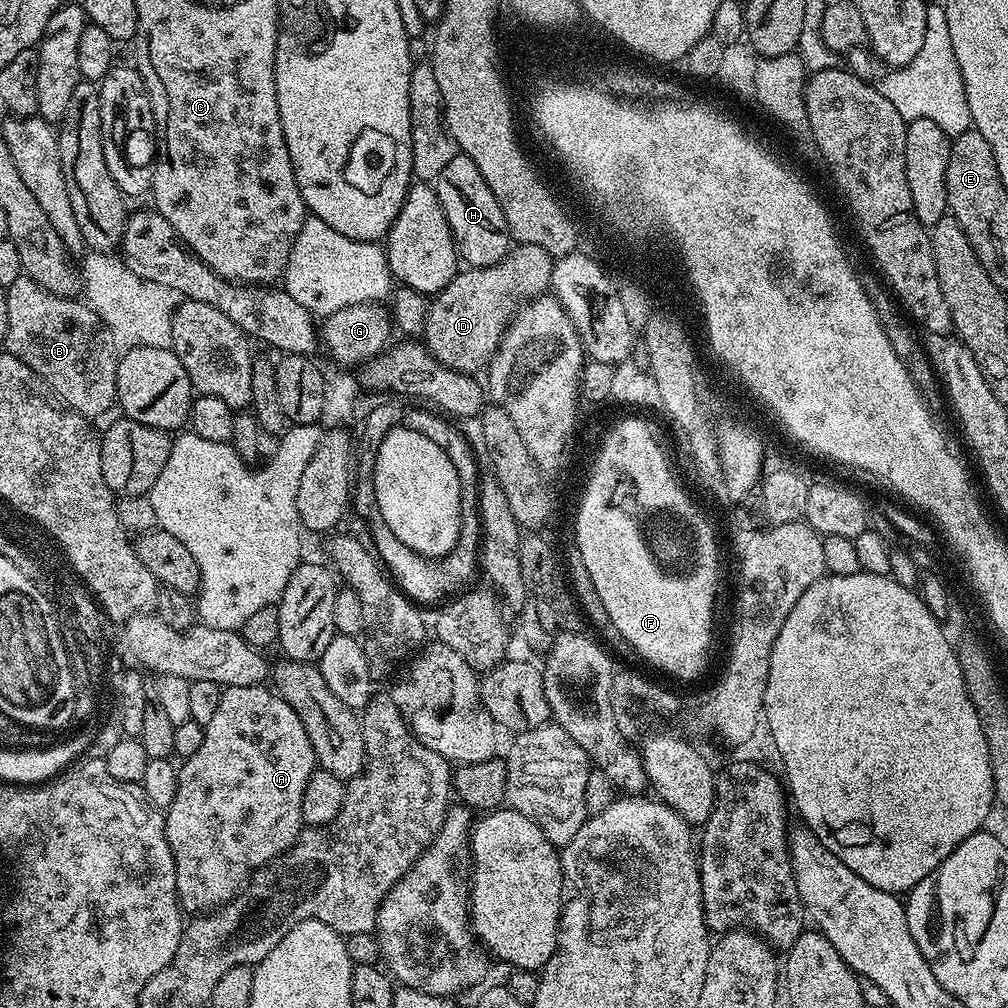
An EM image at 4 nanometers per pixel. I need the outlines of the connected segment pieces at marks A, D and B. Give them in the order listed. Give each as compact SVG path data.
M255 684L254 686L234 686L233 688L224 688L220 693L220 701L218 702L218 711L215 712L214 718L210 718L210 722L204 725L204 737L202 738L202 746L196 753L190 754L188 760L183 761L178 768L178 794L174 794L174 802L170 802L170 806L163 813L164 829L166 830L166 842L170 842L170 850L174 854L174 870L176 871L176 893L180 899L180 907L188 914L203 914L211 912L214 908L220 908L223 904L229 904L231 900L242 891L246 881L257 870L271 865L273 862L280 859L284 853L290 851L296 844L296 839L299 838L302 829L305 827L304 819L302 818L302 794L306 794L306 782L310 782L310 774L316 771L318 765L316 763L316 755L314 754L314 746L310 746L310 738L306 738L306 726L302 726L302 718L298 718L298 714L294 714L294 710L289 704L280 697L280 693L268 686Z
M516 244L494 267L469 267L457 271L455 278L435 295L429 305L426 330L422 337L425 347L436 360L456 372L479 373L478 370L485 369L487 362L496 352L504 331L517 309L529 300L543 295L551 287L555 261L555 257L542 246Z
M20 276L6 289L6 326L3 347L26 362L71 411L97 418L116 404L118 349L111 329L83 299L55 296L29 276Z

